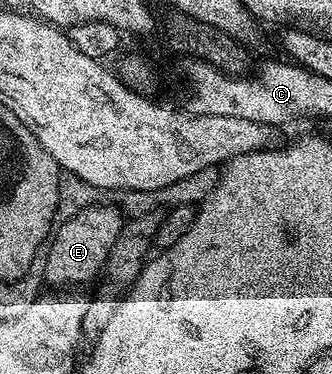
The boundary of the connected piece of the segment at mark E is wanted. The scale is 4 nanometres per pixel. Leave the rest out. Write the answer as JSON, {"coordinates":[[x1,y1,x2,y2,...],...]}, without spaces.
{"coordinates":[[104,202,93,203,75,216,67,215,63,224,61,221,57,225,45,253,44,280,47,285,55,284,58,287,55,289,62,290,65,284,86,284,105,269,108,254,112,246,116,246,116,238,120,238,124,223,123,209,118,208]]}

